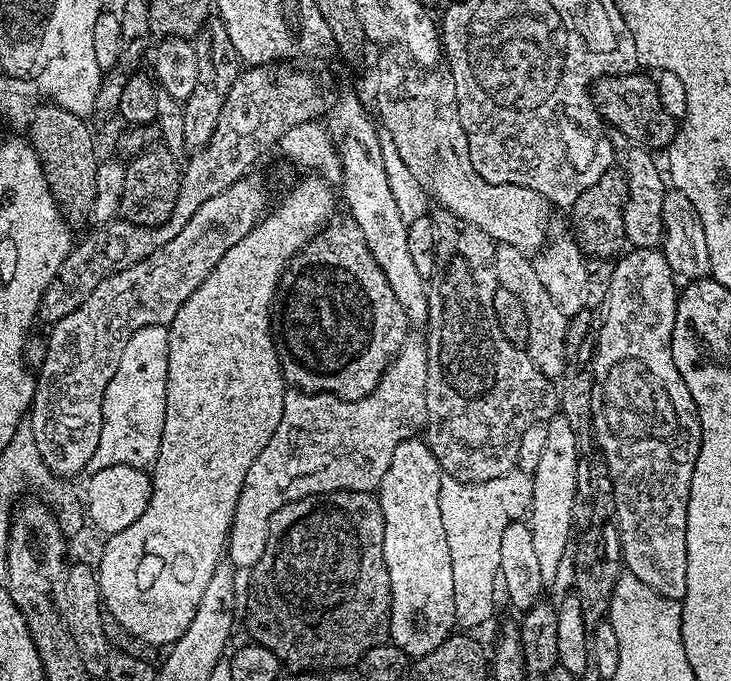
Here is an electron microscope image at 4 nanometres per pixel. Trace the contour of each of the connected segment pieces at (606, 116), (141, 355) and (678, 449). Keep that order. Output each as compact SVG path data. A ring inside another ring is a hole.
M639 71L626 72L622 76L601 76L590 88L592 107L600 111L601 121L620 131L633 144L649 150L664 150L676 136L678 120L664 109L660 88L648 76L651 75Z
M165 325L142 326L134 334L130 334L130 342L122 349L122 358L118 358L118 370L114 370L114 378L110 378L110 386L106 386L106 394L102 398L102 435L98 437L98 446L90 457L87 471L106 470L106 466L134 466L151 469L158 458L158 446L162 446L162 422L166 422L166 382L170 366L170 342Z
M633 247L631 250L625 251L615 261L613 276L609 280L609 286L603 299L605 299L604 318L602 314L596 334L596 352L593 354L591 371L593 374L594 412L598 417L599 427L600 424L604 427L604 433L601 436L599 433L598 436L598 448L599 451L600 448L604 451L602 463L609 478L612 479L611 503L616 504L614 519L616 529L620 531L622 564L631 576L638 578L638 582L646 582L646 586L650 586L650 590L654 590L659 596L683 601L686 594L686 514L688 513L688 499L690 498L690 482L694 478L694 462L698 462L698 450L700 449L700 419L698 418L698 410L694 406L694 398L690 398L690 390L686 390L686 382L682 378L682 374L678 374L678 366L674 366L672 331L676 317L678 277L670 270L670 262L666 262L663 251L656 248Z

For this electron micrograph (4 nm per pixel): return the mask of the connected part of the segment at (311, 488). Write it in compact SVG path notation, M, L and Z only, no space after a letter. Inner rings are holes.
M423 339L405 340L400 352L393 358L378 386L361 400L340 400L328 392L302 392L288 390L284 394L282 422L278 430L266 442L262 454L254 458L250 470L246 470L246 482L238 494L232 525L228 531L226 560L233 569L253 568L266 550L266 538L270 518L282 506L307 496L323 492L370 492L375 493L382 482L382 474L390 467L390 458L402 442L413 439L425 431L426 418L426 374L428 373L428 350Z

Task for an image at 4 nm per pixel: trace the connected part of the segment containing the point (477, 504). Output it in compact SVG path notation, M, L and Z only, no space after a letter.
M519 470L490 478L481 484L464 484L453 476L441 475L438 490L438 510L442 510L442 526L446 530L446 547L450 550L450 571L454 584L454 614L457 625L464 630L480 628L492 616L496 604L492 599L498 596L500 555L502 554L502 530L515 520L524 520L534 498L534 482L531 475Z

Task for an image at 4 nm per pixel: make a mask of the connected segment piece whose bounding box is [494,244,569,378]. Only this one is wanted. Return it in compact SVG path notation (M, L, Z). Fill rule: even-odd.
M497 244L494 254L494 270L496 271L496 283L501 288L510 290L510 294L518 297L522 307L526 310L526 322L530 322L530 338L526 345L526 351L534 366L543 376L559 378L564 372L564 355L566 354L566 332L569 317L558 310L554 298L546 286L542 286L536 273L536 265L525 253L514 250L514 246Z

